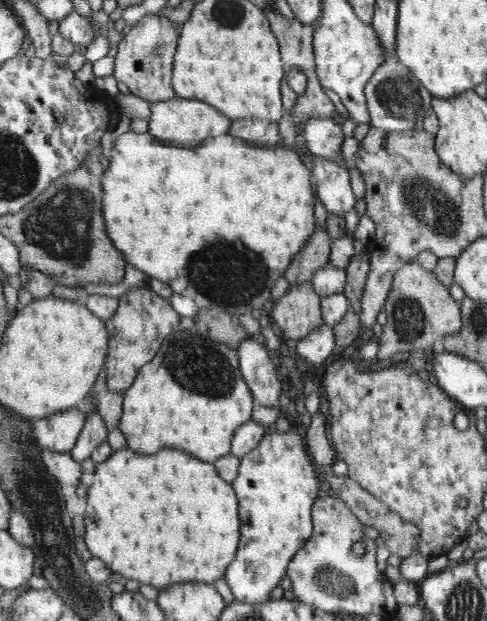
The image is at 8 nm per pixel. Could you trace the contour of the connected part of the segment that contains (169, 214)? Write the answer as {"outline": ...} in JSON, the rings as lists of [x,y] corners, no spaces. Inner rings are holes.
{"outline":[[[117,108],[118,122],[112,131],[115,140],[111,148],[110,167],[103,175],[103,199],[109,236],[115,240],[115,247],[123,250],[127,262],[135,264],[141,272],[165,282],[174,293],[191,296],[200,308],[222,310],[232,315],[251,314],[251,309],[263,308],[265,302],[271,298],[272,286],[277,282],[279,275],[283,275],[293,262],[294,256],[305,248],[307,240],[315,234],[315,199],[313,183],[315,183],[312,170],[303,164],[301,156],[294,149],[281,147],[277,149],[259,148],[251,145],[247,140],[230,135],[219,136],[205,140],[197,148],[173,148],[167,146],[161,140],[154,138],[151,134],[137,133],[133,130],[133,116],[121,114],[121,108]]]}

